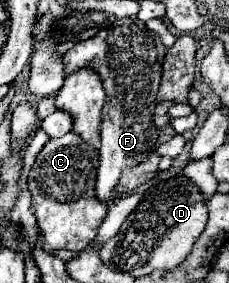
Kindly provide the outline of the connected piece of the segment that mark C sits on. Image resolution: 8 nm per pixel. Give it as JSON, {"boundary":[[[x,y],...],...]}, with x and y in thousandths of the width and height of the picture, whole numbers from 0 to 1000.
{"boundary":[[[323,466],[262,495],[210,495],[175,530],[122,615],[122,671],[140,678],[140,749],[166,777],[166,813],[192,827],[192,883],[314,883],[358,890],[454,784],[472,721],[419,700],[419,601],[428,537],[349,495]]]}

